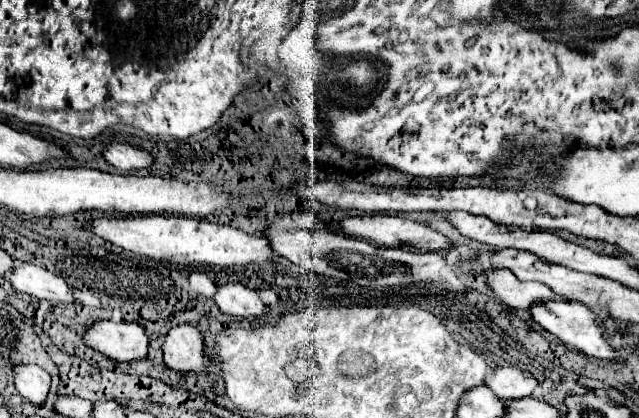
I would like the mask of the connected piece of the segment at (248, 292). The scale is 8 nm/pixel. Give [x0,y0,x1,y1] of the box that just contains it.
[213,283,265,319]

